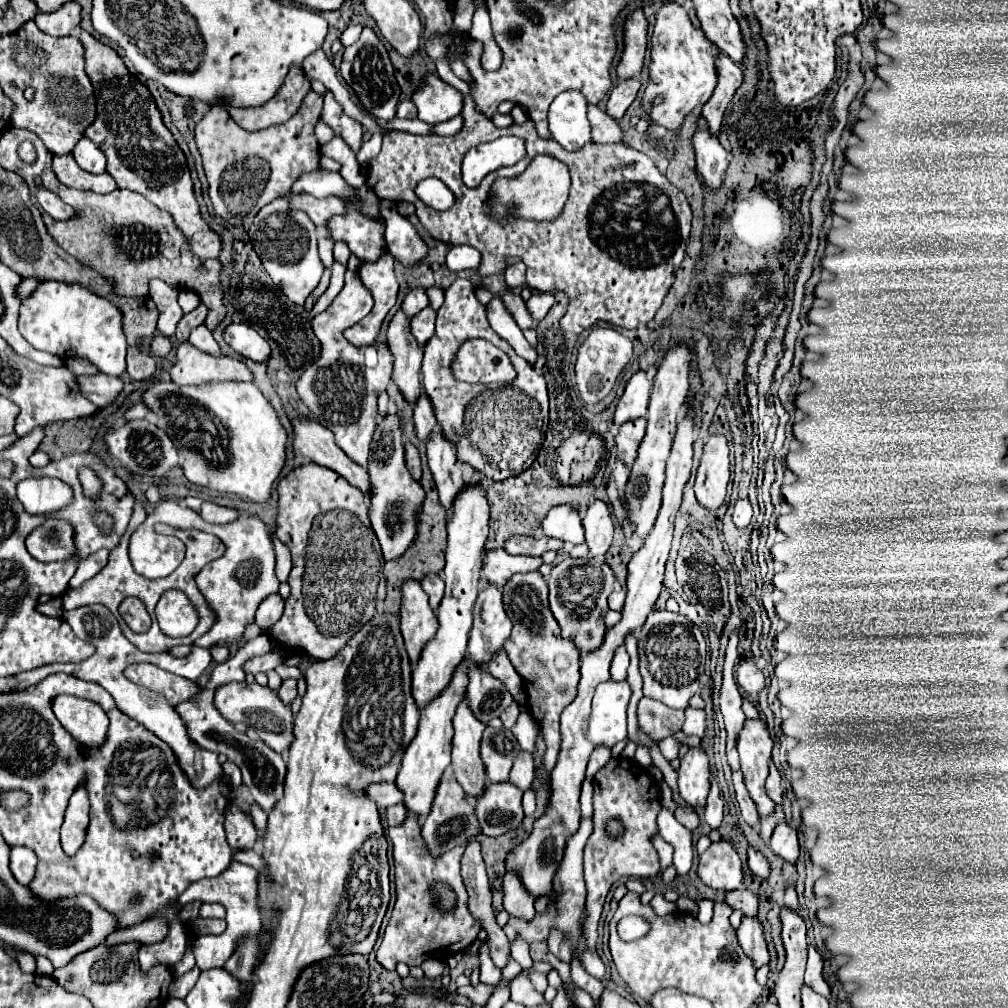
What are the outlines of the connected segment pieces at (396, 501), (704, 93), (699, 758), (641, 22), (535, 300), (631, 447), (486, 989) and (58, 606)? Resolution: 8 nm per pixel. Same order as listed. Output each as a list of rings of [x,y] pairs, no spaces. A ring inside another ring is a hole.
[[[396,412],[378,418],[376,434],[372,438],[368,474],[372,478],[372,498],[370,498],[370,522],[380,540],[384,560],[396,560],[412,540],[416,538],[416,510],[424,502],[424,490],[410,476],[404,460],[404,442],[402,442],[402,422]]]
[[[670,2],[656,12],[656,26],[652,36],[652,64],[650,64],[650,84],[644,92],[644,106],[650,112],[654,124],[664,126],[666,130],[678,132],[684,124],[684,118],[696,108],[708,102],[716,88],[716,58],[720,48],[712,44],[702,28],[694,28],[688,12]],[[662,96],[668,102],[668,108],[652,108],[652,100]]]
[[[690,748],[680,760],[678,790],[682,800],[692,808],[706,806],[706,796],[710,792],[710,764],[702,748]]]
[[[636,10],[626,20],[626,34],[624,34],[624,54],[616,68],[620,80],[636,78],[642,72],[644,56],[646,56],[646,30],[648,22],[642,14],[642,10]]]
[[[536,292],[536,294],[532,294],[532,298],[526,302],[526,308],[528,308],[528,312],[532,314],[534,322],[540,322],[540,320],[548,314],[548,310],[552,308],[552,304],[554,304],[554,294]]]
[[[636,418],[632,422],[624,422],[616,434],[616,448],[624,464],[632,466],[636,460],[636,446],[640,446],[640,438],[644,438],[646,418]]]
[[[501,978],[498,986],[488,986],[480,983],[479,985],[469,984],[456,990],[456,994],[468,997],[473,1003],[484,1007],[496,988],[508,985],[508,982]]]
[[[58,596],[58,598],[52,598],[50,602],[46,602],[45,604],[38,603],[36,610],[42,612],[44,616],[56,616],[56,618],[62,618],[62,612],[64,612],[64,608],[62,608],[62,598]]]

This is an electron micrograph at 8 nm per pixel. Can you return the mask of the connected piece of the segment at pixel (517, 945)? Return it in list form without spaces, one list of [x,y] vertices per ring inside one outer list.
[[[518,937],[510,947],[511,956],[516,960],[523,969],[528,968],[528,965],[533,965],[533,960],[530,956],[529,944],[522,938]]]

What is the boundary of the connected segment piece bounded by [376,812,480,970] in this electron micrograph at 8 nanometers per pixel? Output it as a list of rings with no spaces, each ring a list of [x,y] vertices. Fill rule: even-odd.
[[[414,812],[408,814],[404,824],[396,828],[388,828],[388,838],[394,844],[396,904],[384,932],[382,946],[376,952],[378,962],[386,970],[394,970],[398,962],[406,962],[408,966],[420,966],[432,952],[438,954],[440,960],[444,960],[450,958],[450,954],[458,954],[466,950],[478,938],[480,922],[468,910],[468,893],[460,875],[460,860],[464,854],[464,847],[456,846],[446,854],[432,856],[424,844],[418,816]],[[438,882],[454,886],[456,906],[452,912],[440,912],[434,906],[434,900],[428,890]]]

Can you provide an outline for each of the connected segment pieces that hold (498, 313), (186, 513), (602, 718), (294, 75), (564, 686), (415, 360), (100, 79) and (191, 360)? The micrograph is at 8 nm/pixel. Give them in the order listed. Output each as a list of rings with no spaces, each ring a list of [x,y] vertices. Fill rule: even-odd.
[[[494,296],[488,306],[486,306],[486,312],[488,312],[488,322],[492,326],[492,330],[504,338],[514,350],[518,356],[522,356],[528,364],[534,364],[536,362],[536,350],[528,344],[528,340],[524,338],[522,330],[518,328],[516,320],[512,318],[512,314],[508,314],[508,310],[504,308],[502,304],[502,298],[500,296]]]
[[[174,500],[158,502],[150,514],[150,520],[154,524],[162,522],[172,528],[182,528],[182,530],[194,528],[194,530],[210,532],[224,542],[226,554],[207,564],[196,576],[196,584],[198,584],[200,592],[206,596],[208,604],[218,614],[218,620],[212,626],[212,630],[208,630],[208,634],[198,638],[194,644],[200,648],[212,648],[218,644],[238,644],[244,638],[246,626],[254,622],[254,614],[256,614],[256,608],[260,606],[260,602],[266,596],[276,594],[278,586],[280,586],[276,572],[274,572],[272,538],[270,538],[266,526],[256,516],[250,516],[250,518],[242,516],[224,526],[210,524],[210,522],[204,522],[198,512],[184,508]]]
[[[608,680],[596,688],[596,694],[592,700],[592,714],[590,714],[590,722],[588,722],[588,740],[594,742],[594,746],[604,744],[604,746],[612,748],[616,742],[624,740],[628,736],[626,734],[626,708],[628,708],[630,696],[632,696],[632,690],[626,680],[622,680],[622,682]]]
[[[290,66],[284,84],[276,92],[276,98],[256,108],[228,106],[226,110],[230,112],[232,120],[236,120],[236,124],[240,124],[244,130],[262,130],[292,118],[300,108],[302,98],[308,94],[308,90],[310,80],[306,78],[302,66]]]
[[[538,570],[516,576],[512,582],[508,582],[508,586],[504,586],[504,608],[514,624],[508,642],[504,642],[504,650],[524,680],[528,710],[544,730],[544,766],[554,766],[562,742],[560,714],[576,698],[576,686],[580,680],[580,652],[574,642],[560,636],[560,626],[548,608],[548,586]]]
[[[398,310],[388,324],[388,346],[394,354],[394,376],[392,380],[404,392],[408,402],[416,402],[422,392],[422,346],[410,332],[410,318],[404,310]]]
[[[82,30],[82,44],[86,48],[86,74],[94,86],[98,102],[98,116],[86,130],[86,136],[104,152],[108,172],[114,176],[120,188],[134,188],[142,196],[150,194],[150,202],[162,210],[168,210],[174,216],[176,226],[188,236],[192,252],[200,256],[200,260],[218,258],[222,238],[202,220],[186,156],[176,144],[172,132],[164,126],[162,114],[150,90],[128,72],[116,50],[102,44],[86,30]]]
[[[184,342],[176,348],[176,362],[170,370],[178,386],[202,386],[210,382],[252,382],[252,372],[238,358],[208,356]]]

